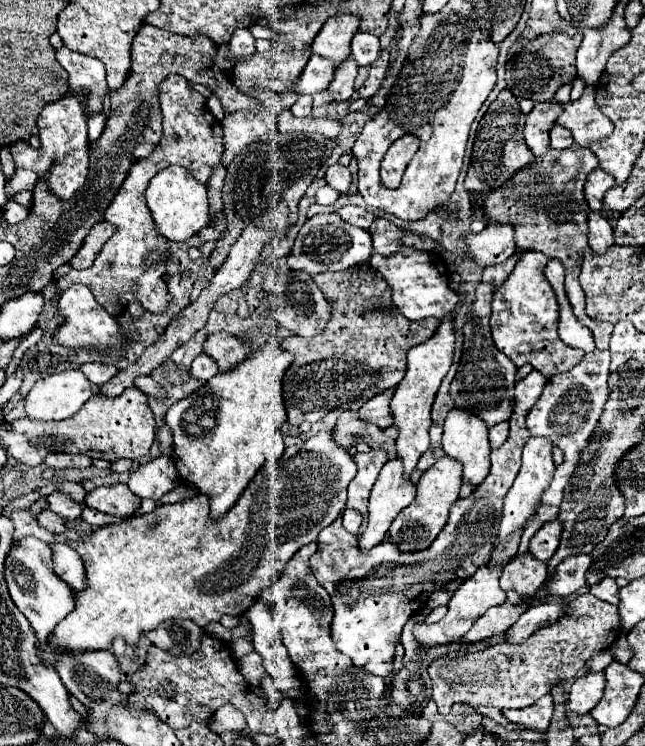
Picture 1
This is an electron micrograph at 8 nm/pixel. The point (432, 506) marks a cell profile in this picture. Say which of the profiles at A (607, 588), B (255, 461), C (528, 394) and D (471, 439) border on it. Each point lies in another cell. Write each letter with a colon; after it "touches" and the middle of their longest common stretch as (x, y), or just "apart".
A: apart
B: apart
C: touches (432, 541)
D: touches (461, 465)

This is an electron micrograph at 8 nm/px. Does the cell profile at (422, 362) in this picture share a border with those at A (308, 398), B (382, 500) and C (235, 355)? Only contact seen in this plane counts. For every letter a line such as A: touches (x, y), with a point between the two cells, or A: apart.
A: touches (411, 348)
B: touches (403, 467)
C: apart

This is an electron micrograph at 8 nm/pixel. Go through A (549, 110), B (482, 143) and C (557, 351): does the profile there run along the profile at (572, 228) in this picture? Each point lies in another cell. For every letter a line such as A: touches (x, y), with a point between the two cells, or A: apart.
A: touches (543, 155)
B: touches (508, 179)
C: touches (537, 250)

